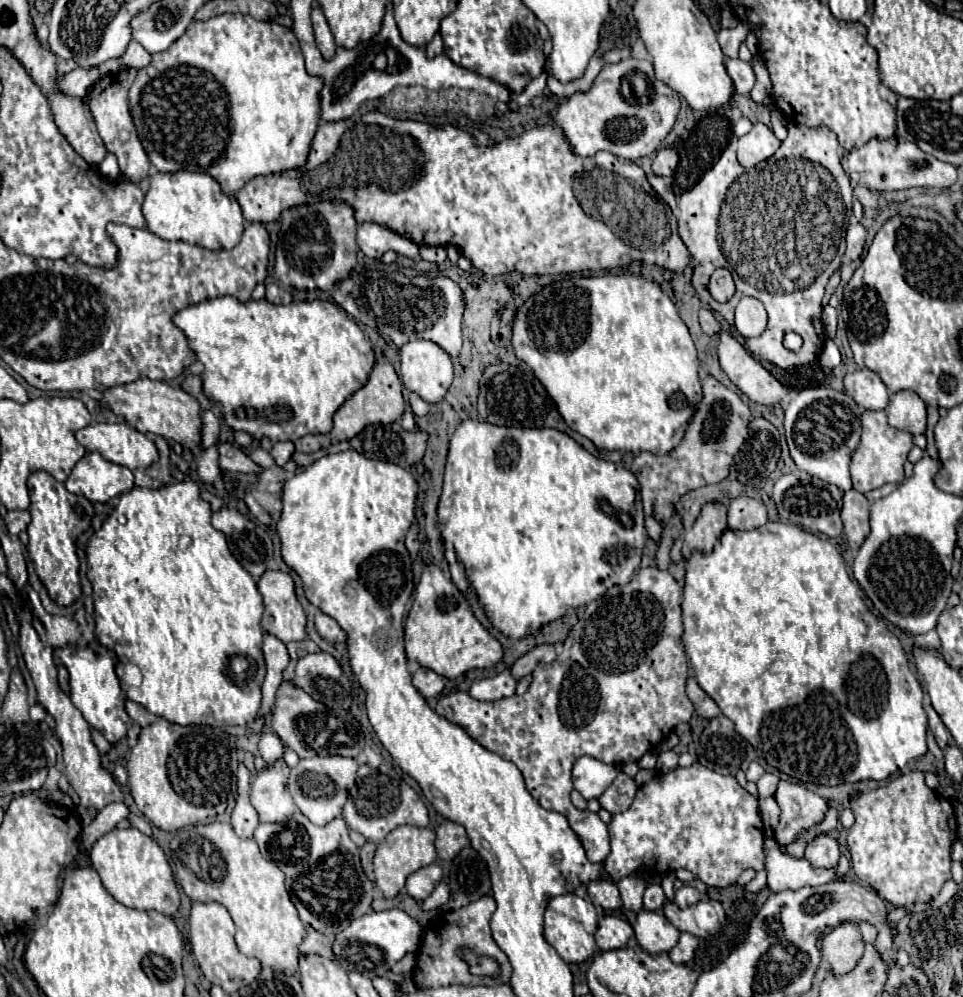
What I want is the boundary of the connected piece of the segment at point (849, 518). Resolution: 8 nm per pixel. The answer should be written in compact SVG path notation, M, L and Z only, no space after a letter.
M853 489L843 495L841 521L843 521L849 547L857 551L869 533L869 501L865 499L865 495Z

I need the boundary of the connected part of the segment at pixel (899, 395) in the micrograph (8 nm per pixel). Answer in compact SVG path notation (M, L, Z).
M897 391L891 395L887 417L891 427L907 431L907 433L925 433L927 413L925 403L913 391Z

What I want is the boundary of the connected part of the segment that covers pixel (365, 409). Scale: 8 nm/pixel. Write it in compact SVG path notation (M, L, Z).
M375 349L375 359L377 359L377 361L375 361L375 365L373 365L373 371L371 371L367 383L365 383L361 389L357 389L357 391L339 407L339 411L335 413L335 425L333 425L333 429L331 429L327 435L313 437L313 441L309 441L309 437L303 437L303 439L301 439L301 445L305 447L305 443L307 443L307 447L305 447L303 451L309 451L309 453L311 453L311 451L315 451L315 449L319 449L319 447L329 447L329 445L333 445L333 443L347 441L347 439L355 437L359 431L363 431L363 427L367 427L367 425L371 425L371 423L393 423L393 421L401 419L403 409L405 409L405 401L403 401L403 395L401 395L401 391L403 391L401 379L397 377L395 369L387 363L385 355L383 355L379 349Z

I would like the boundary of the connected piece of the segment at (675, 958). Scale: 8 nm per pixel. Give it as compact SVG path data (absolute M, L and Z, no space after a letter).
M681 933L679 943L677 943L675 949L669 953L671 961L673 961L673 963L679 963L679 965L681 965L681 963L689 963L689 961L695 957L697 945L699 945L699 939L697 939L697 937L693 937L693 935L689 935L689 933Z

